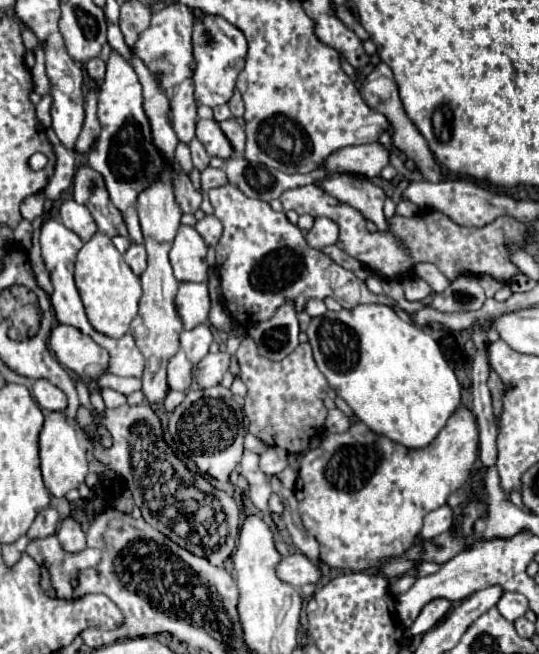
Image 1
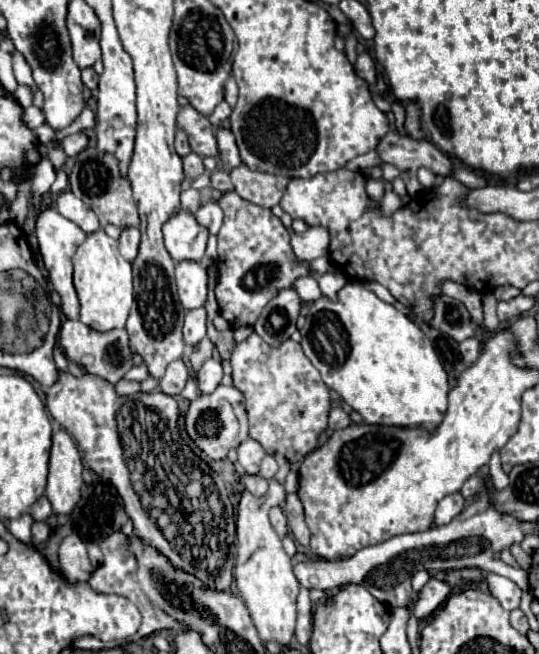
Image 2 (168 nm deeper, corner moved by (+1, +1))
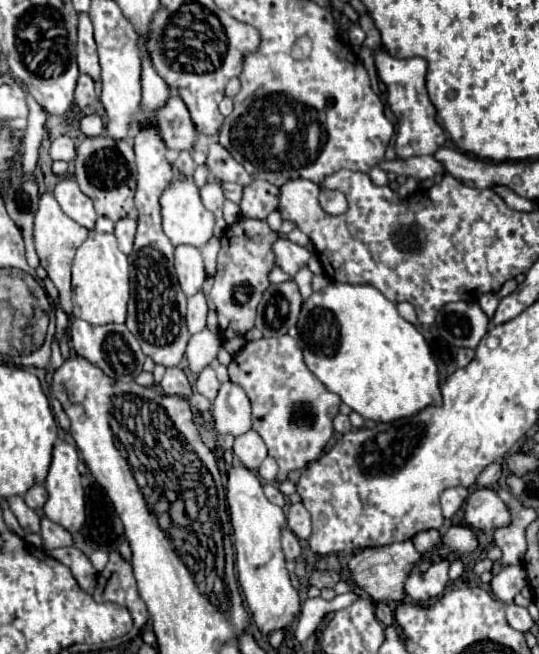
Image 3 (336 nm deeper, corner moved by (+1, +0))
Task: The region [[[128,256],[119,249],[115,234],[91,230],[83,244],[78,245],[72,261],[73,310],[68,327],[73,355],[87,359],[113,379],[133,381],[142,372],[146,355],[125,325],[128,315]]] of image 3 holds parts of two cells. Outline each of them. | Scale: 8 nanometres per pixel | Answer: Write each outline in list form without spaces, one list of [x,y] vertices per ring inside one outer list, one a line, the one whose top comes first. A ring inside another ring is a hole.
[[[91,230],[83,244],[78,245],[75,258],[72,261],[72,302],[71,319],[82,319],[90,325],[101,326],[110,323],[125,324],[128,315],[129,287],[128,256],[119,249],[115,234],[99,233]]]
[[[71,319],[68,334],[73,355],[87,359],[92,365],[99,367],[105,375],[113,379],[133,381],[142,372],[146,355],[141,350],[137,338],[127,330],[125,324],[110,323],[95,326],[82,319]]]

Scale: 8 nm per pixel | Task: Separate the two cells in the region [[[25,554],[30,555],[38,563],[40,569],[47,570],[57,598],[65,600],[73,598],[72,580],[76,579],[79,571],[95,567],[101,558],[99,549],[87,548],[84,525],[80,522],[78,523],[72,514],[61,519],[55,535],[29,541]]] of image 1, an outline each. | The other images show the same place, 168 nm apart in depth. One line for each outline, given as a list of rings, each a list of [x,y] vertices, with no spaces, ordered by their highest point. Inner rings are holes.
[[[72,514],[61,519],[55,537],[58,538],[58,542],[65,551],[76,553],[87,548],[84,525],[78,523]]]
[[[55,535],[29,541],[25,554],[30,555],[40,569],[47,570],[57,598],[65,600],[73,598],[72,580],[79,571],[95,567],[101,558],[100,550],[94,548],[76,553],[65,551]]]

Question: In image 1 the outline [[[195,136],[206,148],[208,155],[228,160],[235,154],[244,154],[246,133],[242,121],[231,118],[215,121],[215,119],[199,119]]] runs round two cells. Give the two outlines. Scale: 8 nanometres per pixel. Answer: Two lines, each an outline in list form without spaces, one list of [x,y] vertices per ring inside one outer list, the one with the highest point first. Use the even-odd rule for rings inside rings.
[[[232,116],[231,118],[220,121],[219,124],[224,135],[226,135],[230,143],[232,143],[235,154],[244,154],[246,133],[242,121],[239,121]]]
[[[199,119],[196,125],[195,136],[206,148],[208,155],[228,160],[235,155],[234,147],[224,135],[219,121],[215,119]]]

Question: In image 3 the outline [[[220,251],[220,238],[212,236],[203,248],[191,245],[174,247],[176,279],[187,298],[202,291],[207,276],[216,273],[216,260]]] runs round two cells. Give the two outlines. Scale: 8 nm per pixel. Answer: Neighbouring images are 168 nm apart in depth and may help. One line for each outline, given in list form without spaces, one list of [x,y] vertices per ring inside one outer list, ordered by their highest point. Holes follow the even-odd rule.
[[[212,236],[212,239],[200,250],[204,260],[206,275],[214,276],[216,273],[216,260],[220,251],[220,238]]]
[[[191,245],[174,247],[174,268],[176,279],[187,298],[202,291],[206,275],[200,248]]]

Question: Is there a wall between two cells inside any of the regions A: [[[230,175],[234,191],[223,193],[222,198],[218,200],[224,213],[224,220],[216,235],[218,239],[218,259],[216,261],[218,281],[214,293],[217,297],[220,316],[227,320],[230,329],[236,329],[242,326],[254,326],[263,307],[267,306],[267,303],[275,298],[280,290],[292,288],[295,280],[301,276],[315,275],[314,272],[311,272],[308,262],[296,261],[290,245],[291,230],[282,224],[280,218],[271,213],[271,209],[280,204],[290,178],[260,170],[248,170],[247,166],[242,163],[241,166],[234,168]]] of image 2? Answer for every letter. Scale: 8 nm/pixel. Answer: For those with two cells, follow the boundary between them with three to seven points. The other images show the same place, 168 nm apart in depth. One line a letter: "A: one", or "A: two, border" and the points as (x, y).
A: two, border (234, 190), (240, 197), (270, 209)

